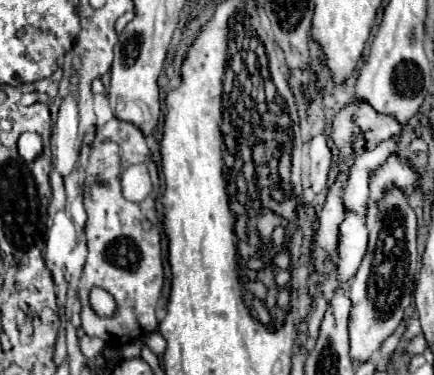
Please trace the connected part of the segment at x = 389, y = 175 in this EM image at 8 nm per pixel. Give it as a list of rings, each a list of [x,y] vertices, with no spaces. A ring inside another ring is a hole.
[[[391,153],[387,161],[369,177],[369,199],[367,207],[379,207],[389,187],[397,187],[403,195],[411,195],[417,187],[417,175],[407,159],[399,153]]]

